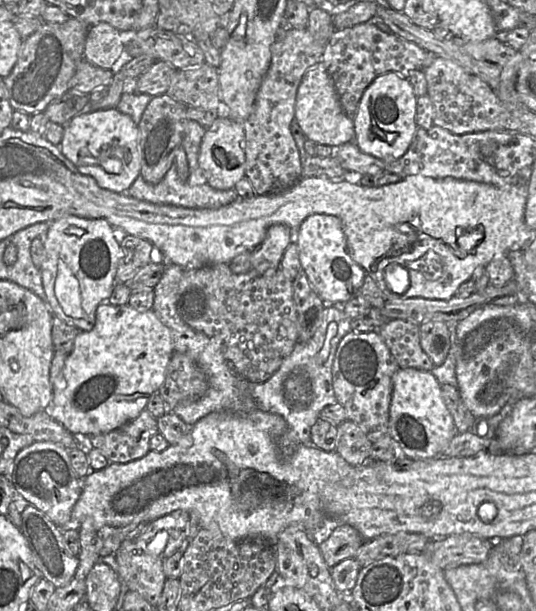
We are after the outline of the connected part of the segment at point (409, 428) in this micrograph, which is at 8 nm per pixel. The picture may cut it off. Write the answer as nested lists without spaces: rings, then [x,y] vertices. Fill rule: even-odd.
[[[399,368],[393,374],[389,433],[402,454],[412,460],[442,456],[458,433],[453,417],[443,401],[441,383],[430,371]]]

